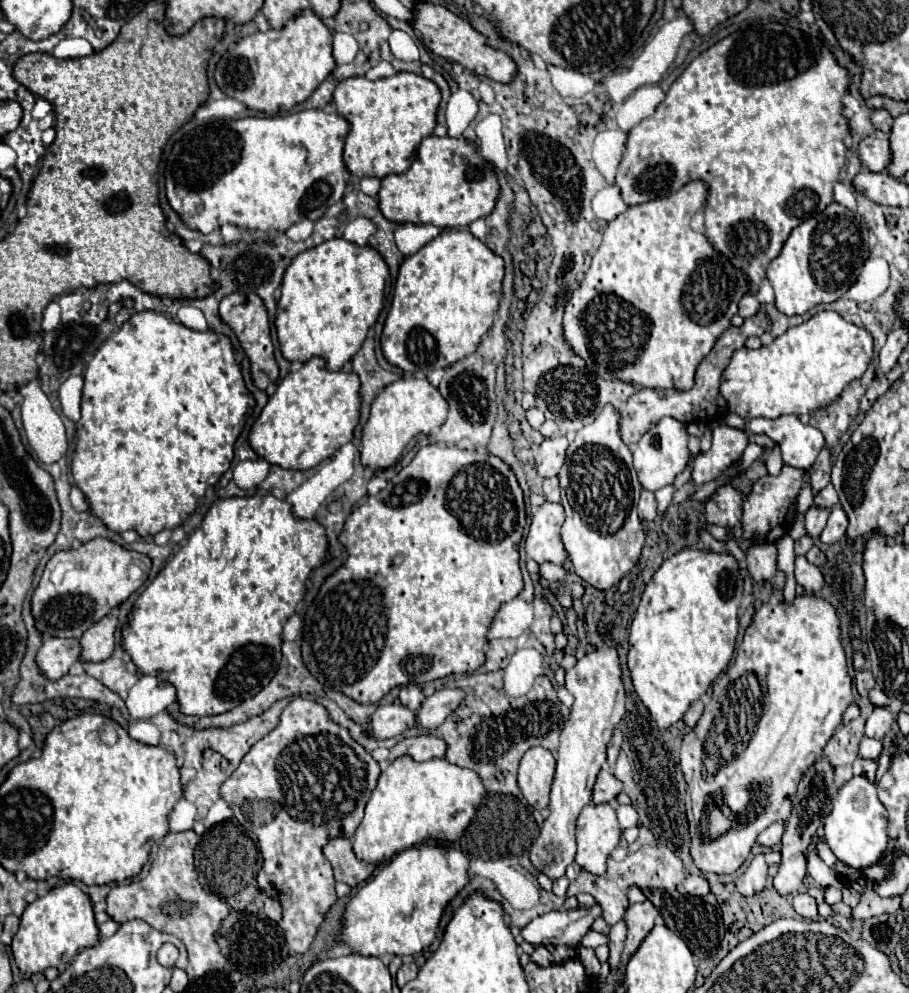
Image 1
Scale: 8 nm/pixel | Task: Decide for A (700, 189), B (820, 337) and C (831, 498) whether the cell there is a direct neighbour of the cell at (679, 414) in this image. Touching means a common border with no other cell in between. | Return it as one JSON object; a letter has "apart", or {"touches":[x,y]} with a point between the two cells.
{"A":{"touches":[695,373]},"B":{"touches":[722,376]},"C":"apart"}

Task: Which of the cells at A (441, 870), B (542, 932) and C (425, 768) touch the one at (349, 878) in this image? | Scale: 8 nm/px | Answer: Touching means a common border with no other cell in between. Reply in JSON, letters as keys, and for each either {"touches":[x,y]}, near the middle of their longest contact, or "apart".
{"A":{"touches":[371,876]},"B":"apart","C":{"touches":[358,857]}}

